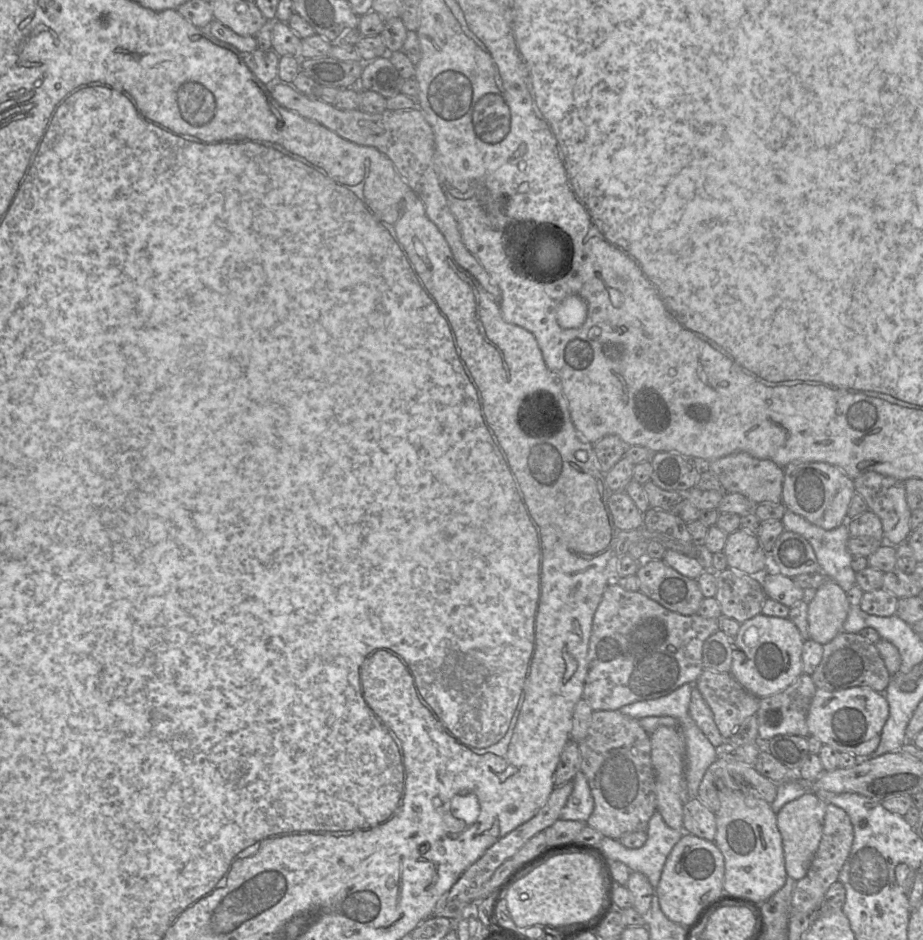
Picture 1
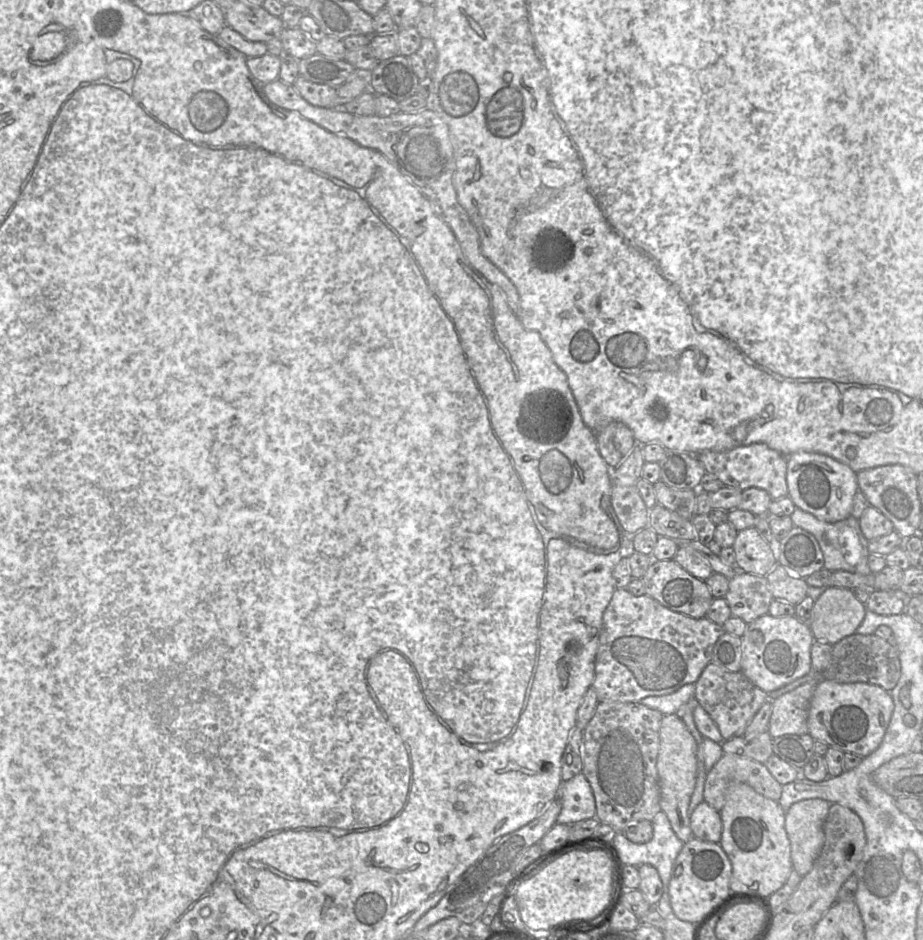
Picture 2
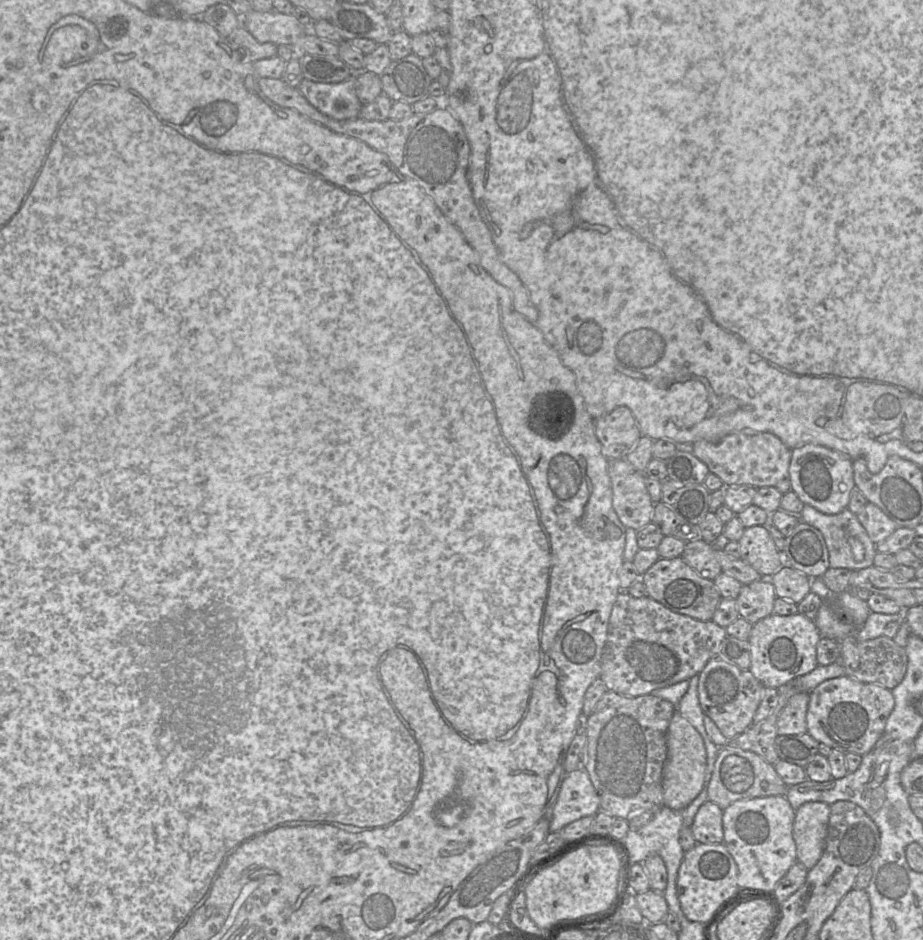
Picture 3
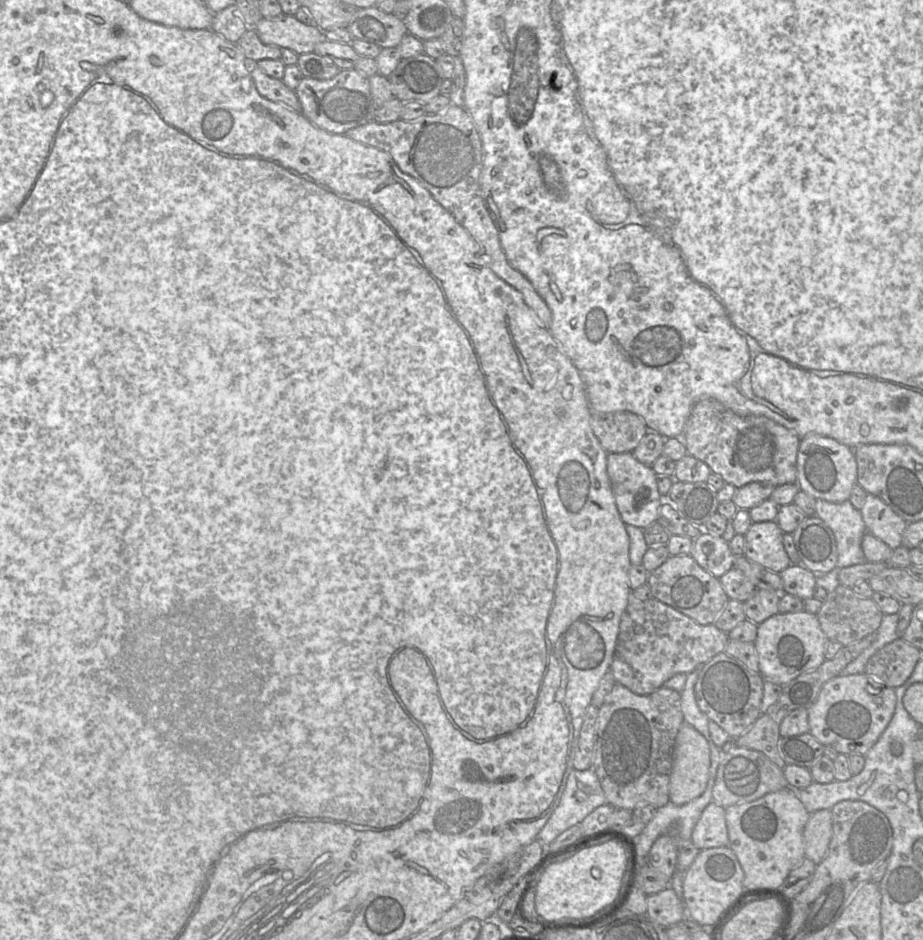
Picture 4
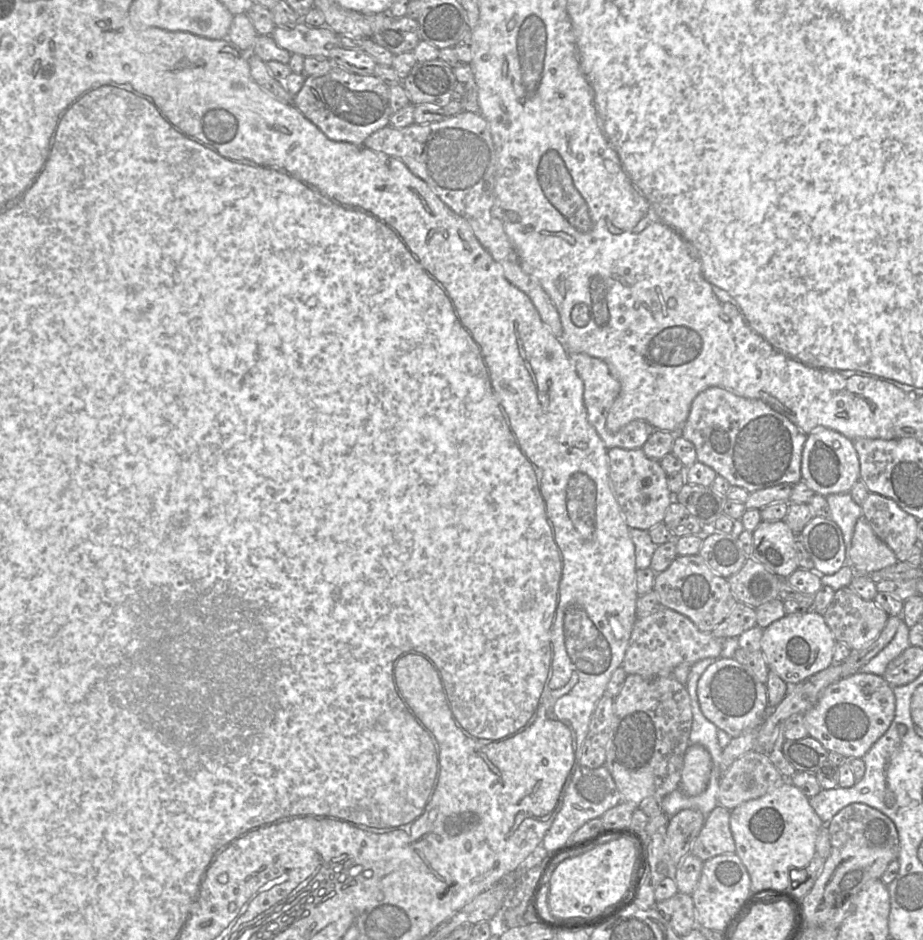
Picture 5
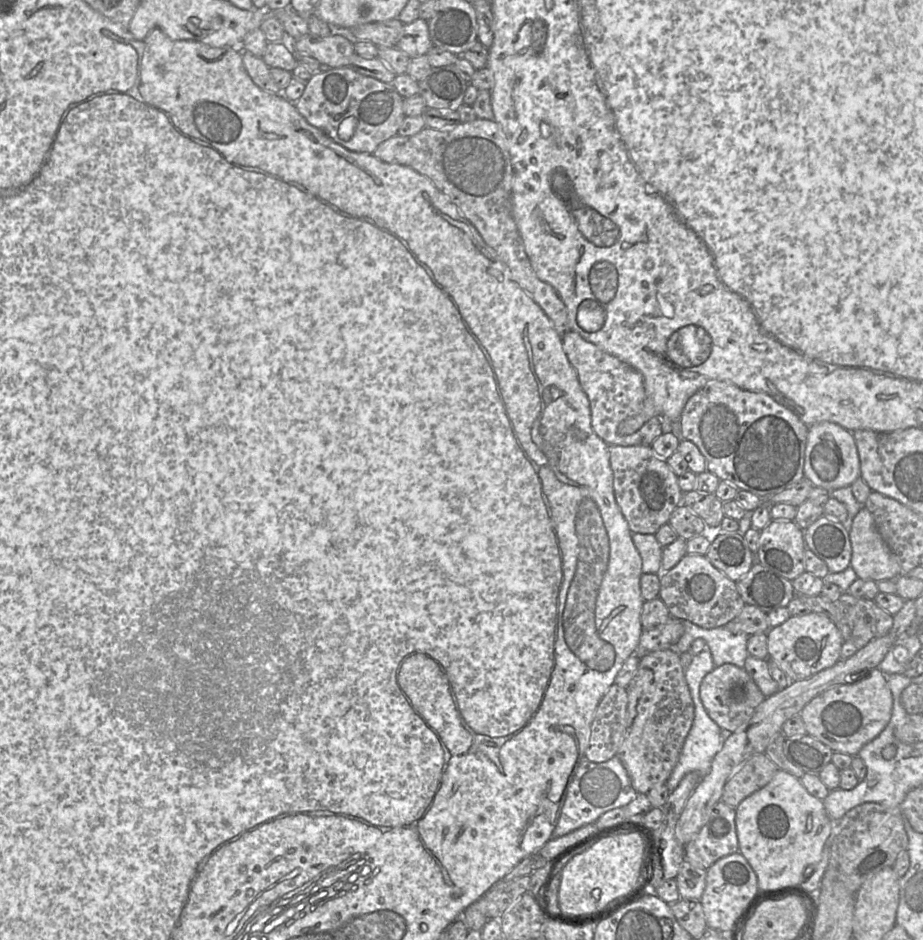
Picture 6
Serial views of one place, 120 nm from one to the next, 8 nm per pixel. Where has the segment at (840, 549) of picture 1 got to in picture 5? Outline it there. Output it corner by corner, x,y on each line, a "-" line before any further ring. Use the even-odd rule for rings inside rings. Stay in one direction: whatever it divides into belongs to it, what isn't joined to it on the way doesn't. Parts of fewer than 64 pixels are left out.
849,492
824,497
827,499
830,508
829,518
839,526
848,555
855,524
858,518
863,515
862,507
855,503

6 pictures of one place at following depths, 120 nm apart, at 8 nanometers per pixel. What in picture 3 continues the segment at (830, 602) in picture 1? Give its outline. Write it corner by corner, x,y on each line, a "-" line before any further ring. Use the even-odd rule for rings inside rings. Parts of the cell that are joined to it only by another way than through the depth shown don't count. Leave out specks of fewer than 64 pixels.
846,590
833,594
832,604
824,602
814,620
821,638
841,641
854,636
872,611
867,601

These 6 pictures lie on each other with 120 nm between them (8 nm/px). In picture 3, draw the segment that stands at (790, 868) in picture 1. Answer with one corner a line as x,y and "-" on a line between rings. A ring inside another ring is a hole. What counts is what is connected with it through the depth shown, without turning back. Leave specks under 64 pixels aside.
806,802
795,810
793,838
797,861
811,870
821,858
828,830
830,805

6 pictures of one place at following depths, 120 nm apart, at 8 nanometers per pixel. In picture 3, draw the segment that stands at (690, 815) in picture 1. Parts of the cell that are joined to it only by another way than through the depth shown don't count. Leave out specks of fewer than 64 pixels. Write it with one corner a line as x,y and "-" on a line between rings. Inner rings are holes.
706,801
700,806
691,825
691,831
696,843
723,843
722,816
723,810
711,801

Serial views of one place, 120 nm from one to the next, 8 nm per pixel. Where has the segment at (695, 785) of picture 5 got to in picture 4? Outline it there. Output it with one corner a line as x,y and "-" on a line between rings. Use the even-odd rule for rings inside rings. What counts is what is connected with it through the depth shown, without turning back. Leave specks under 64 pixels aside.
684,722
675,739
669,781
669,799
684,805
700,797
708,784
711,753
705,737

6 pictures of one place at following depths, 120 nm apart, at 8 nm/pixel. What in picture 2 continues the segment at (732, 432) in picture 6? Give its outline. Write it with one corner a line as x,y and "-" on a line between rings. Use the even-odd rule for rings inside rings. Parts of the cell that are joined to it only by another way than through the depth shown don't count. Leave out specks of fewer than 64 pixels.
764,443
740,445
727,451
702,451
698,460
707,473
715,475
724,486
740,490
756,487
765,490
772,499
788,495
786,482
787,457

